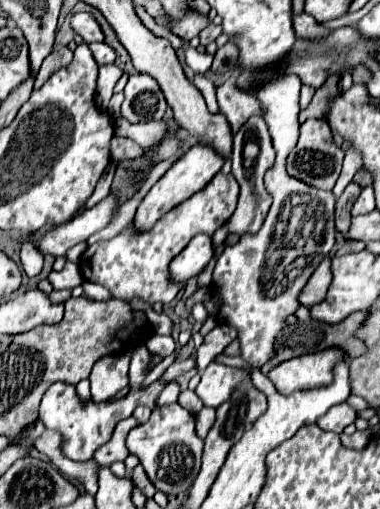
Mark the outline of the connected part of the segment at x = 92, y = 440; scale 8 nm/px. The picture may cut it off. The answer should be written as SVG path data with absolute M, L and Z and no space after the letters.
M144 346L144 352L141 352L141 356L133 356L131 358L129 367L129 393L123 399L119 399L119 401L103 401L103 403L97 403L93 399L83 401L77 395L75 385L69 385L69 383L63 383L63 381L57 381L55 385L51 385L45 391L43 401L39 405L39 419L43 421L43 425L47 429L61 433L61 451L63 451L65 457L69 457L73 461L87 461L87 459L91 459L93 453L111 439L115 425L121 419L129 417L137 405L145 405L149 409L155 409L157 397L165 389L167 383L163 379L157 379L157 381L153 381L153 385L141 387L141 383L149 375L150 370L148 366L152 357L153 354Z

